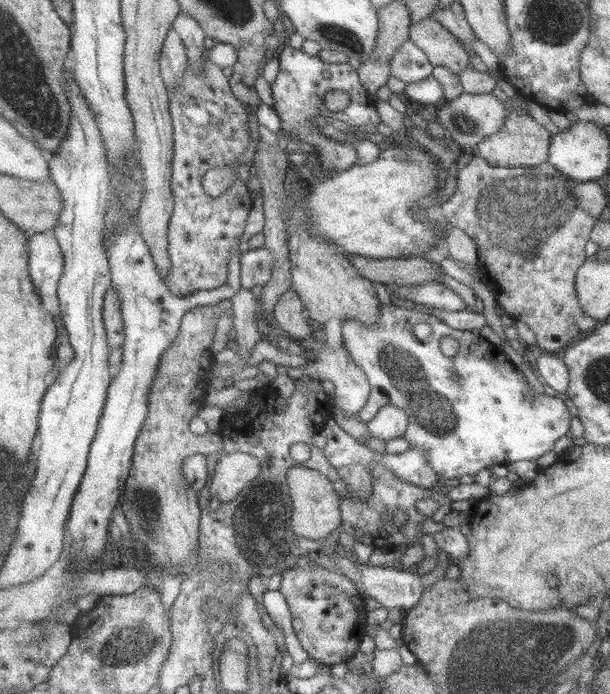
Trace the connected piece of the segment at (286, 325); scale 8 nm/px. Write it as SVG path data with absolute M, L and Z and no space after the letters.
M293 288L281 296L274 310L274 318L277 326L288 332L291 338L300 340L316 337L319 333L319 331L311 331L312 321L308 317L307 308Z

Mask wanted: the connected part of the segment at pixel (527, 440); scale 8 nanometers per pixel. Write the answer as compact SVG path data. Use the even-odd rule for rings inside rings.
M382 304L380 317L376 325L367 326L357 319L346 320L343 324L345 346L359 366L368 374L372 384L371 398L367 406L358 412L361 420L370 423L381 408L391 404L407 411L411 417L411 427L407 438L410 446L428 454L432 467L442 480L459 478L463 474L477 474L481 468L491 464L517 462L518 460L535 460L544 452L552 450L553 442L563 436L569 428L569 412L564 404L564 396L548 396L532 392L533 401L529 403L523 393L529 387L502 348L497 344L473 336L473 331L457 330L443 324L437 316L418 312L413 306L405 308L399 305ZM421 322L432 327L430 335L424 340L415 337L415 326ZM441 337L453 337L459 345L455 356L445 356L439 350Z

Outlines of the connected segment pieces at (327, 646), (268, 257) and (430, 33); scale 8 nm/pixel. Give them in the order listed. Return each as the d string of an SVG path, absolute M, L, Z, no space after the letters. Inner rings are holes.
M318 563L314 567L297 564L282 574L281 593L287 598L292 611L294 628L303 648L311 658L333 666L346 663L359 652L363 636L367 636L368 618L365 596L340 571L331 572Z
M266 247L248 250L242 259L242 286L258 290L267 284L273 276L275 258Z
M432 16L411 25L410 38L417 46L425 49L434 66L446 66L455 74L465 67L471 67L468 65L469 53Z

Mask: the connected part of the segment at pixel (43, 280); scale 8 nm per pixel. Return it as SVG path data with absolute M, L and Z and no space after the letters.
M33 232L29 236L29 273L32 274L33 282L36 284L41 298L45 298L45 308L49 314L61 316L61 303L58 295L58 286L65 271L65 256L61 243L56 235L45 234L45 232Z

